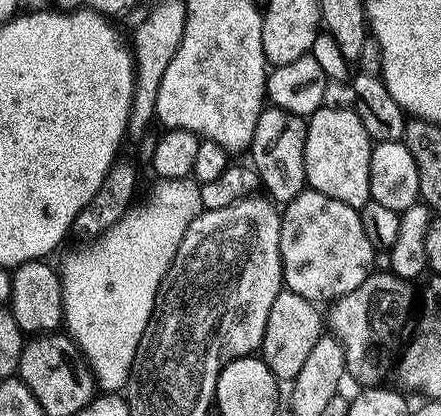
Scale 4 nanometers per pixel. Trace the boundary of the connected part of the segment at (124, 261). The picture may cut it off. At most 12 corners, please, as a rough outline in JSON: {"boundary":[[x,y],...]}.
{"boundary":[[156,179],[61,267],[66,335],[128,387],[159,287],[204,211]]}

